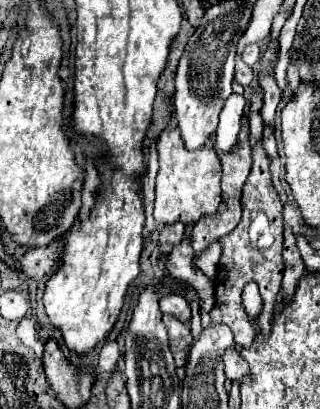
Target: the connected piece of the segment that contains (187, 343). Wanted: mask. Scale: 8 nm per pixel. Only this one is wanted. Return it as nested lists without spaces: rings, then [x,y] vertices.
[[[164,316],[164,324],[166,324],[168,334],[170,334],[170,350],[174,354],[176,366],[178,368],[186,366],[190,348],[194,344],[194,336],[190,332],[190,326],[182,324],[178,318],[172,318],[172,316]]]

